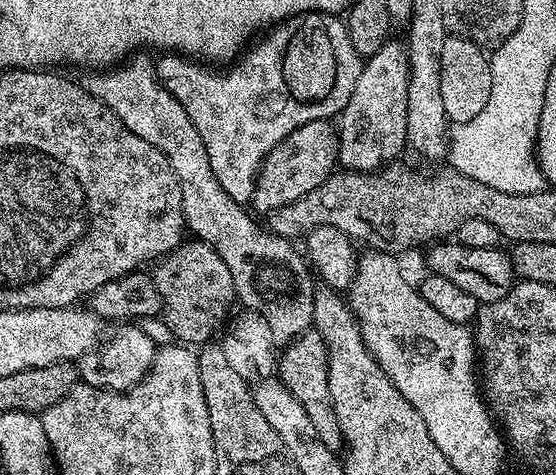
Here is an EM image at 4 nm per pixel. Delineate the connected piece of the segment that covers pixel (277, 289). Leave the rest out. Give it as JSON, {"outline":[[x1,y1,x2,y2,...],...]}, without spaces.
{"outline":[[134,54,109,70,95,71,84,80,84,87,97,100,102,100,104,106,111,108,122,125,136,134,136,138,144,138,144,142,156,146,156,150,160,150,160,154,168,158,168,166,172,166,172,174,176,174,176,182,180,186,185,227,189,231,191,228,197,239,214,248,216,254,224,258,224,266,228,266,228,274,232,274,235,297,247,309,258,312,268,322,275,345,285,346,313,325,312,302,316,282,310,278,311,269,300,252,298,257,297,250,290,245,293,243,287,237,276,235,269,227,262,225,261,228,253,220,255,217,243,205,236,203,220,186,220,182,216,182,216,174,212,174,212,162,208,162,208,150,204,150,204,138,200,138,200,130,192,126,188,110,184,110,184,106,180,106,180,102,176,102,176,98,172,98,172,94,158,81,155,61,146,56,149,55]]}

